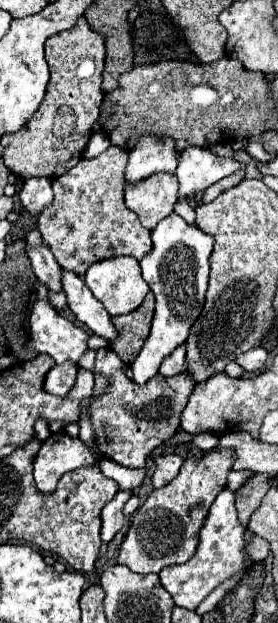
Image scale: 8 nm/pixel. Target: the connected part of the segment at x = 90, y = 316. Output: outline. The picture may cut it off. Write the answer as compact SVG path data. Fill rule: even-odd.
M64 270L62 272L62 288L64 288L64 294L66 294L68 308L74 312L74 316L82 324L86 324L94 334L106 338L108 342L112 342L118 336L118 332L116 332L116 328L110 320L110 314L92 296L92 292L86 286L82 276Z

